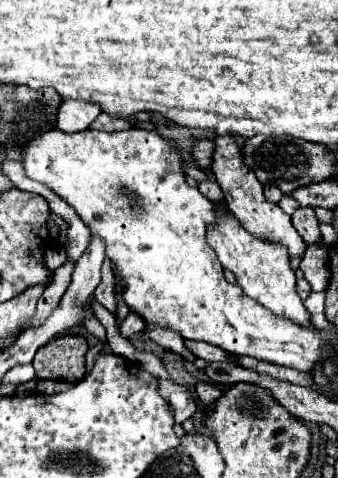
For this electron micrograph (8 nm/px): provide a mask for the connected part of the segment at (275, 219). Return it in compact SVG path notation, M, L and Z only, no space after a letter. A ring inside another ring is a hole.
M230 133L216 135L214 145L216 147L214 147L210 169L216 177L216 183L220 185L222 193L224 193L228 209L240 219L242 227L248 229L250 233L254 233L256 237L264 237L268 241L278 241L278 243L286 245L290 257L302 257L306 251L306 243L302 241L302 237L298 237L296 229L292 227L290 215L286 215L278 205L266 201L266 197L262 193L262 185L254 177L254 171L250 167L244 167L244 153L242 153L242 147L236 143L234 135L230 135Z

